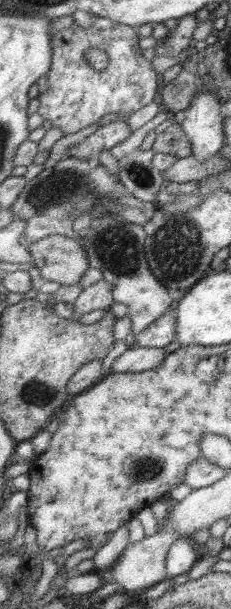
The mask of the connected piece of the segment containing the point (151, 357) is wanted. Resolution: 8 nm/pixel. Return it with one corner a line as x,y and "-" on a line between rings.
129,346
112,362
109,372
144,372
157,367
165,354
163,348

